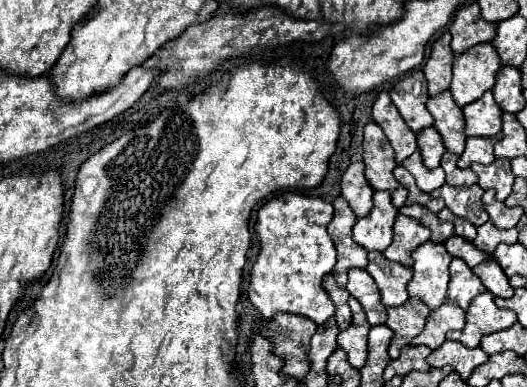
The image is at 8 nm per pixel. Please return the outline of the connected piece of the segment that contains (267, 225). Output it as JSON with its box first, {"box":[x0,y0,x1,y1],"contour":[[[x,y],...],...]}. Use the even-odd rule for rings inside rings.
{"box":[249,191,335,325],"contour":[[[293,191],[273,197],[257,211],[255,231],[261,241],[261,251],[251,269],[249,301],[265,319],[271,319],[277,311],[305,315],[317,325],[333,317],[335,305],[321,287],[321,279],[335,267],[335,247],[327,235],[333,213],[333,205],[325,199],[305,197]]]}

